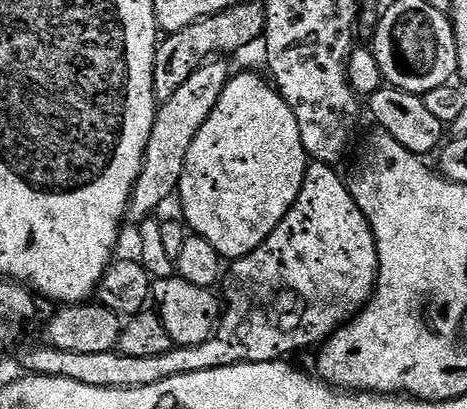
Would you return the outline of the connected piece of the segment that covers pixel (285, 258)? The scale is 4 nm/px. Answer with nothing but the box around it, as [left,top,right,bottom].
[23,163,379,388]

